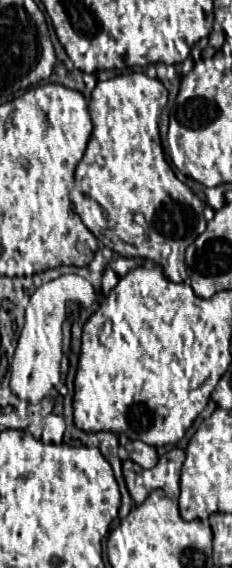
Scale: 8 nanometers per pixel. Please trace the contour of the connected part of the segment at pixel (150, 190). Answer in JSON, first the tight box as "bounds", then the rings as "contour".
{"bounds":[71,73,205,283],"contour":[[[129,73],[122,74],[119,77],[113,77],[113,79],[107,79],[107,81],[99,81],[91,93],[91,101],[89,101],[89,113],[91,113],[91,121],[93,121],[93,133],[91,133],[91,139],[89,139],[89,145],[87,145],[87,151],[81,159],[81,163],[77,165],[77,171],[75,171],[75,187],[71,191],[71,201],[75,205],[75,211],[77,215],[81,217],[81,221],[85,223],[85,227],[109,249],[113,249],[117,255],[121,257],[143,257],[143,259],[151,259],[153,263],[161,265],[163,267],[163,273],[169,281],[175,283],[184,282],[188,277],[187,267],[185,264],[185,250],[187,245],[191,245],[195,241],[197,235],[201,235],[205,231],[205,217],[203,217],[203,209],[205,209],[205,203],[185,185],[181,182],[173,173],[171,167],[167,165],[165,161],[165,155],[163,153],[163,147],[161,145],[161,137],[159,133],[159,121],[160,111],[167,103],[168,91],[164,85],[161,85],[159,79],[151,79],[147,77],[145,73]]]}

